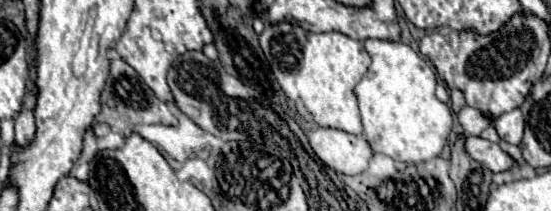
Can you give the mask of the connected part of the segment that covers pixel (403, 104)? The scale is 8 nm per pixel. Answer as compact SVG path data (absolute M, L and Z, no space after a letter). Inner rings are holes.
M367 39L363 45L373 61L365 77L355 87L355 93L359 99L359 111L363 119L363 135L371 145L373 153L383 153L403 163L421 163L439 157L443 147L447 145L447 135L451 131L453 117L451 117L451 109L435 97L435 85L437 85L435 67L419 53L415 53L411 47L403 45L401 41Z

